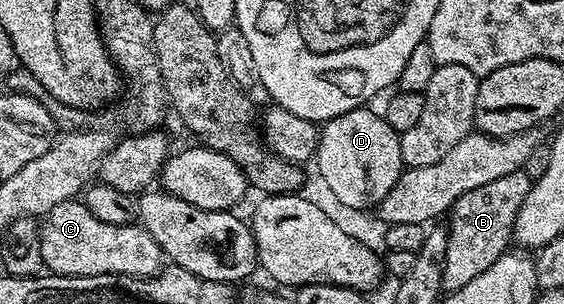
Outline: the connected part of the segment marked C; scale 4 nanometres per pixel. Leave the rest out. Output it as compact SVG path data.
M85 201L56 204L41 219L38 235L42 265L49 273L75 280L101 274L123 274L129 278L153 278L164 266L160 244L152 240L141 224L117 226L104 224L88 212Z

